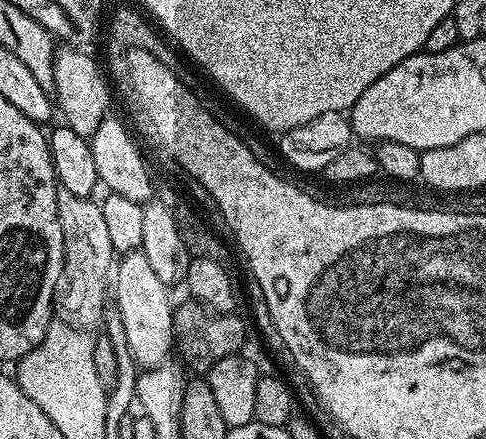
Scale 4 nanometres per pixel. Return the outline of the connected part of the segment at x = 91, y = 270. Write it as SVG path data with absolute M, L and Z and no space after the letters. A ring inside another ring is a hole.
M59 196L58 199L58 222L60 231L64 235L64 267L60 279L56 279L54 288L53 312L67 325L79 330L86 331L103 320L104 304L108 299L108 278L112 273L112 266L116 261L116 254L112 247L112 239L108 239L108 226L104 223L104 215L93 200L84 197Z

